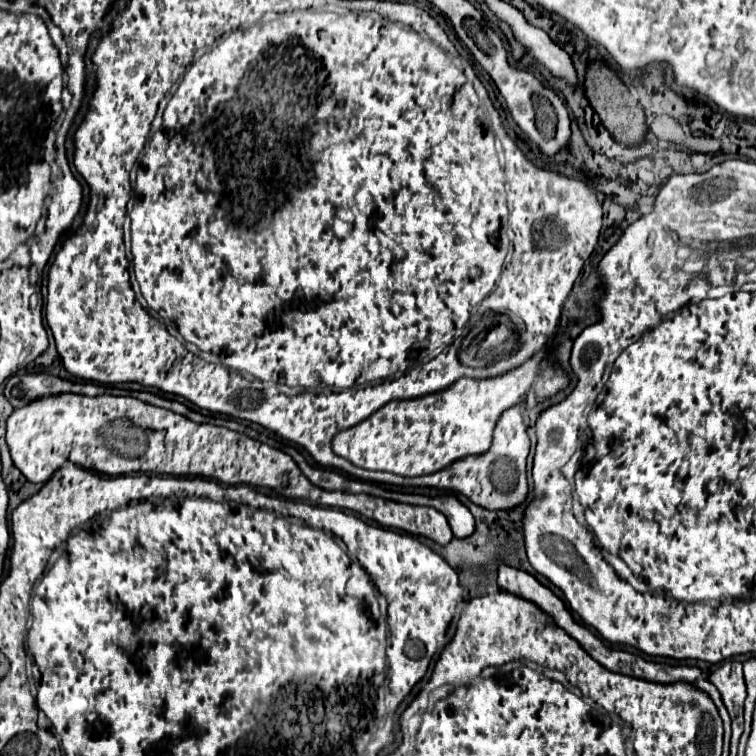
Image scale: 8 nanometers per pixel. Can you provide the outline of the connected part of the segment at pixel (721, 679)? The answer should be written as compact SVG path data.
M729 660L719 666L709 680L719 690L725 708L731 718L743 718L743 700L745 700L745 680L743 680L743 664Z

